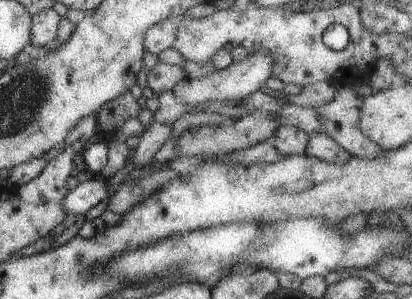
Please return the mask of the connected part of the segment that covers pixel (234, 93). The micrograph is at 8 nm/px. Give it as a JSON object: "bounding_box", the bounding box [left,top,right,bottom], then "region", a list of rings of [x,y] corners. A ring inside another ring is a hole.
{"bounding_box":[171,53,273,106],"region":[[[248,53],[241,62],[230,62],[224,69],[213,71],[207,76],[197,78],[197,80],[185,77],[177,81],[171,92],[181,103],[190,106],[196,106],[198,103],[207,101],[239,100],[253,94],[264,85],[265,80],[270,77],[271,66],[273,66],[271,54]]]}

